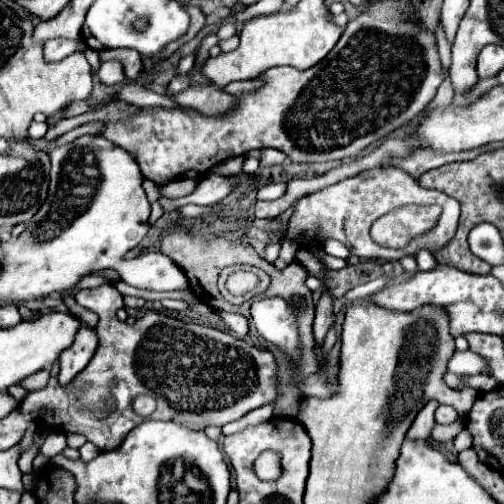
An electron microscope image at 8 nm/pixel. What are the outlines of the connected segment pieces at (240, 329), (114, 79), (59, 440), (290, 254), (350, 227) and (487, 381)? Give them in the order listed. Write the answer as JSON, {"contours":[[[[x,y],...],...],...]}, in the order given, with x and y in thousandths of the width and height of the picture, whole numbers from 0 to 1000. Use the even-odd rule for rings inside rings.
{"contours":[[[[440,619],[440,631],[444,631],[444,639],[452,643],[452,651],[460,655],[460,663],[464,663],[468,671],[484,671],[484,667],[492,663],[492,635],[488,635],[488,627]]],[[[238,119],[202,123],[202,131],[198,131],[198,159],[202,159],[206,167],[214,167],[214,171],[250,163],[250,147],[246,147],[242,123],[238,123]]],[[[103,855],[81,883],[77,901],[101,913],[107,905],[121,901],[131,887],[131,865],[123,857]]],[[[560,480],[560,496],[556,496],[556,508],[552,508],[552,516],[544,520],[548,524],[548,532],[563,532],[571,520],[579,520],[583,516],[583,504],[587,504],[587,484],[583,480]]],[[[738,333],[738,337],[722,337],[702,353],[687,353],[679,361],[667,361],[651,373],[639,373],[635,381],[599,389],[587,409],[583,421],[571,437],[571,468],[575,464],[599,464],[607,488],[627,492],[635,488],[647,472],[659,476],[675,476],[679,484],[694,488],[698,504],[706,504],[710,512],[726,512],[726,516],[790,516],[806,504],[825,504],[833,492],[845,496],[865,496],[877,492],[877,484],[889,484],[893,476],[893,456],[905,456],[909,448],[909,425],[913,425],[913,405],[885,389],[881,381],[869,377],[845,377],[833,373],[825,365],[825,357],[817,349],[810,349],[802,337],[794,333]],[[806,405],[833,405],[833,409],[853,409],[853,405],[869,405],[877,413],[877,425],[869,433],[869,444],[821,472],[806,492],[798,496],[778,496],[778,492],[762,492],[754,484],[746,484],[734,472],[734,448],[746,433],[762,429],[774,417],[786,417],[794,409]]],[[[948,742],[948,746],[929,746],[929,750],[925,750],[925,762],[937,766],[937,770],[944,770],[948,778],[964,778],[964,774],[976,774],[976,770],[988,766],[988,758],[984,758],[976,746],[956,746],[956,742]]]]}

